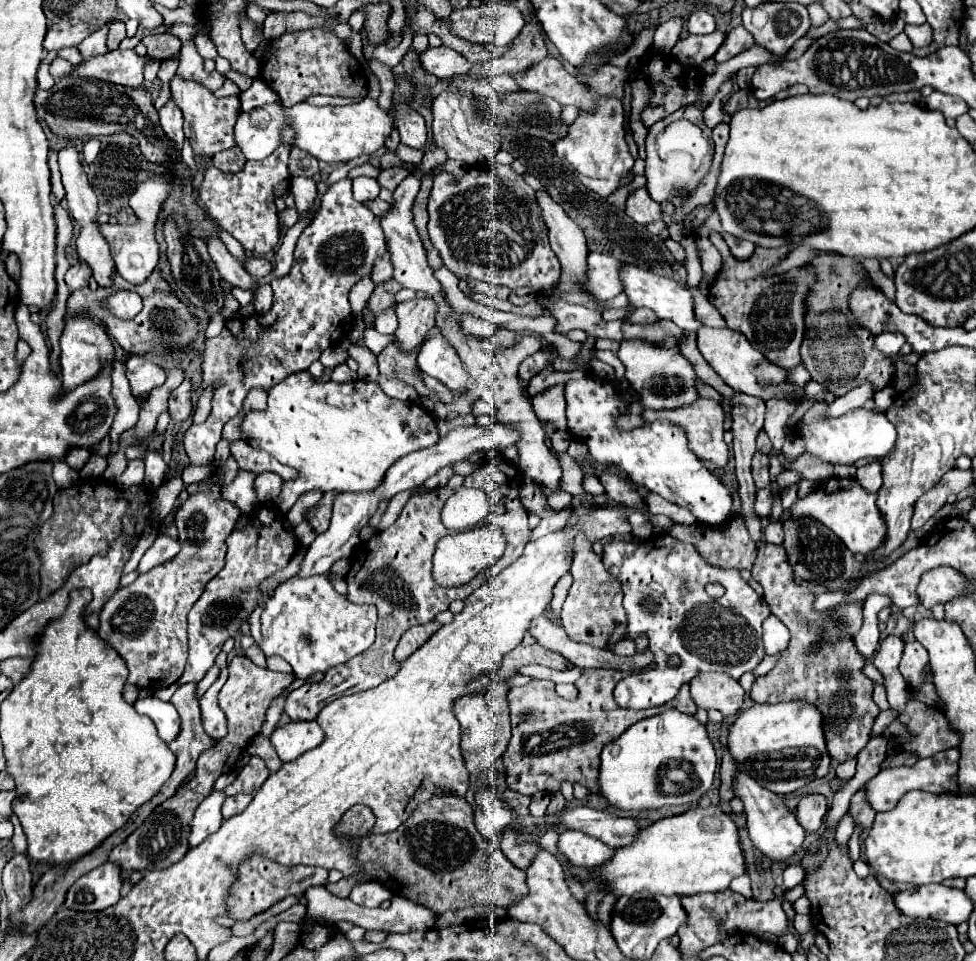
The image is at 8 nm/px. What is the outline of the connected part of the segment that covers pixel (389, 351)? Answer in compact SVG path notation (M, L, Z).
M397 343L393 345L387 345L379 355L377 355L377 361L379 361L379 371L383 377L387 379L399 379L411 387L417 389L419 395L427 395L431 399L437 401L437 397L425 389L425 381L421 377L421 371L417 367L417 351L413 353L405 353L397 347Z

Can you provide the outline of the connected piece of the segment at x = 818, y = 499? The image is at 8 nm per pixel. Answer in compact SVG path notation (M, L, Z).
M831 477L825 483L821 483L815 491L807 493L805 497L799 497L789 507L789 513L791 513L791 519L809 517L813 521L823 523L847 545L847 549L851 553L869 555L885 539L885 523L879 515L875 499L877 497L873 493L867 493L855 479Z

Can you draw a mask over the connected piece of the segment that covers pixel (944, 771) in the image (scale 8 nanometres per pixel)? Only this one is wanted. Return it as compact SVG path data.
M945 749L933 757L919 759L913 767L891 767L891 769L881 769L873 779L865 783L865 797L869 799L869 805L875 811L889 811L891 807L897 805L897 801L911 789L921 789L929 793L957 793L957 761L959 761L959 751L955 749Z

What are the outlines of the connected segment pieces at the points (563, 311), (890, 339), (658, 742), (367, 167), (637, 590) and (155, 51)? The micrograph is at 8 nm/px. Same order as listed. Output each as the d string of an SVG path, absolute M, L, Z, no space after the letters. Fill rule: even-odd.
M557 301L549 307L551 315L557 319L555 333L569 333L571 329L581 329L587 335L593 335L597 339L613 339L623 343L623 321L603 321L599 311L589 311L587 307L577 307L565 301Z
M885 332L876 336L874 342L877 351L881 351L883 355L889 356L899 353L906 339L901 333Z
M665 709L659 715L641 719L633 723L623 735L609 743L601 751L601 767L599 767L599 797L603 797L611 807L621 811L649 811L661 809L669 805L685 805L699 801L713 783L717 767L717 757L713 743L707 735L707 725L699 723L695 715L681 713L677 709Z
M367 162L361 166L351 169L348 173L348 177L351 179L359 176L377 178L379 176L379 168L372 166L369 162Z
M665 533L659 535L659 547L653 541L635 545L635 543L611 539L603 547L603 565L613 577L617 577L621 581L621 589L625 595L623 607L627 611L627 635L625 637L635 639L639 635L647 635L649 651L655 653L655 663L657 663L655 669L651 669L647 673L629 675L617 683L615 699L621 707L627 707L627 709L661 707L661 705L669 703L677 695L679 687L683 683L689 683L699 671L725 671L733 679L739 679L745 671L755 669L761 663L761 659L765 657L765 647L763 647L763 639L761 639L763 637L761 623L765 617L771 615L771 611L769 611L769 605L763 601L763 597L757 595L747 581L743 581L743 577L739 575L737 569L713 567L711 563L705 563L701 553L693 545L675 541L671 535L665 535ZM709 581L725 583L725 595L719 599L709 597L705 593L705 585ZM645 595L653 597L657 601L659 609L655 613L647 613L645 609L641 609L641 601L645 599ZM671 653L677 653L681 657L679 669L667 667L667 657Z
M169 33L145 35L141 41L143 41L145 47L147 47L147 55L153 57L153 59L159 59L159 61L173 57L173 55L179 53L179 49L181 49L179 37L169 35Z

